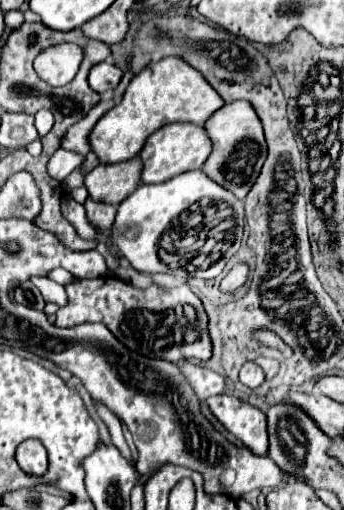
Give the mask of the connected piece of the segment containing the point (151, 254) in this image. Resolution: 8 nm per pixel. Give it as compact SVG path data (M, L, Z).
M201 170L183 172L163 184L151 184L151 186L141 184L131 196L127 196L117 206L117 216L111 226L111 238L115 240L117 250L129 260L129 264L137 272L173 274L171 264L165 260L167 252L161 248L159 242L161 242L163 234L171 228L171 220L175 220L175 216L181 216L181 212L191 208L191 204L199 202L201 198L223 200L225 204L231 204L231 208L235 208L235 226L239 228L239 224L243 224L241 222L243 220L243 202L241 200L231 196L231 192L227 192L223 186L209 180Z

